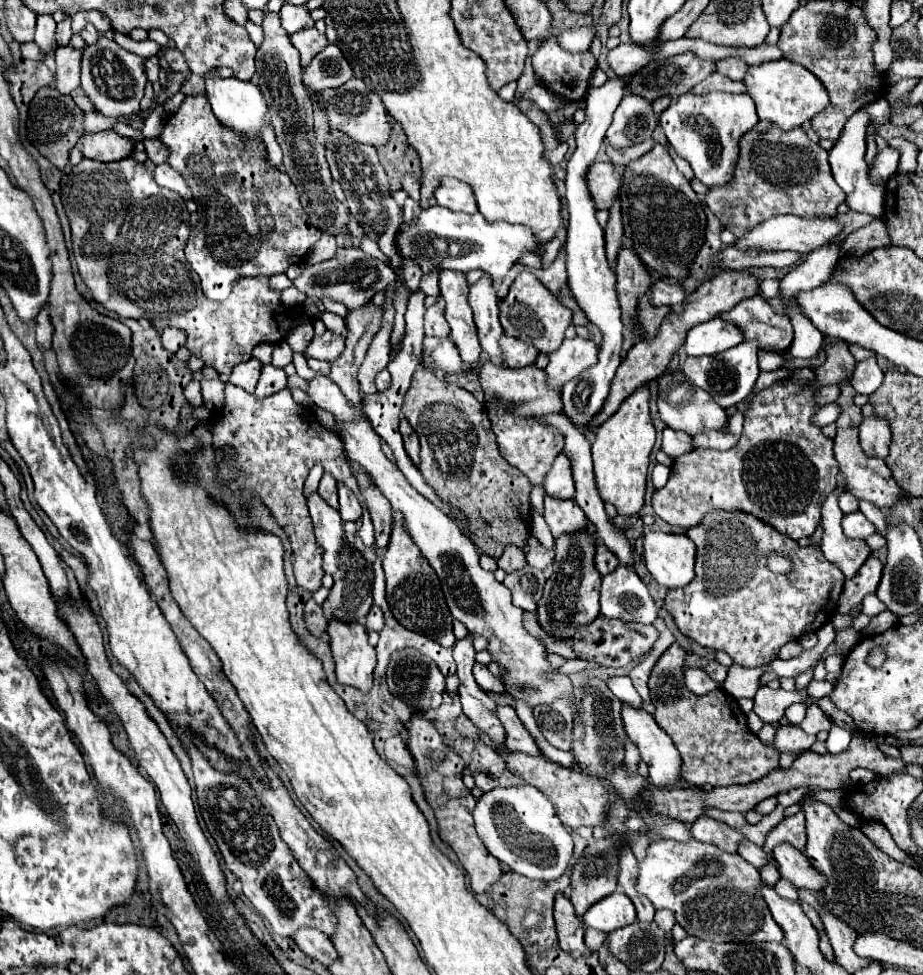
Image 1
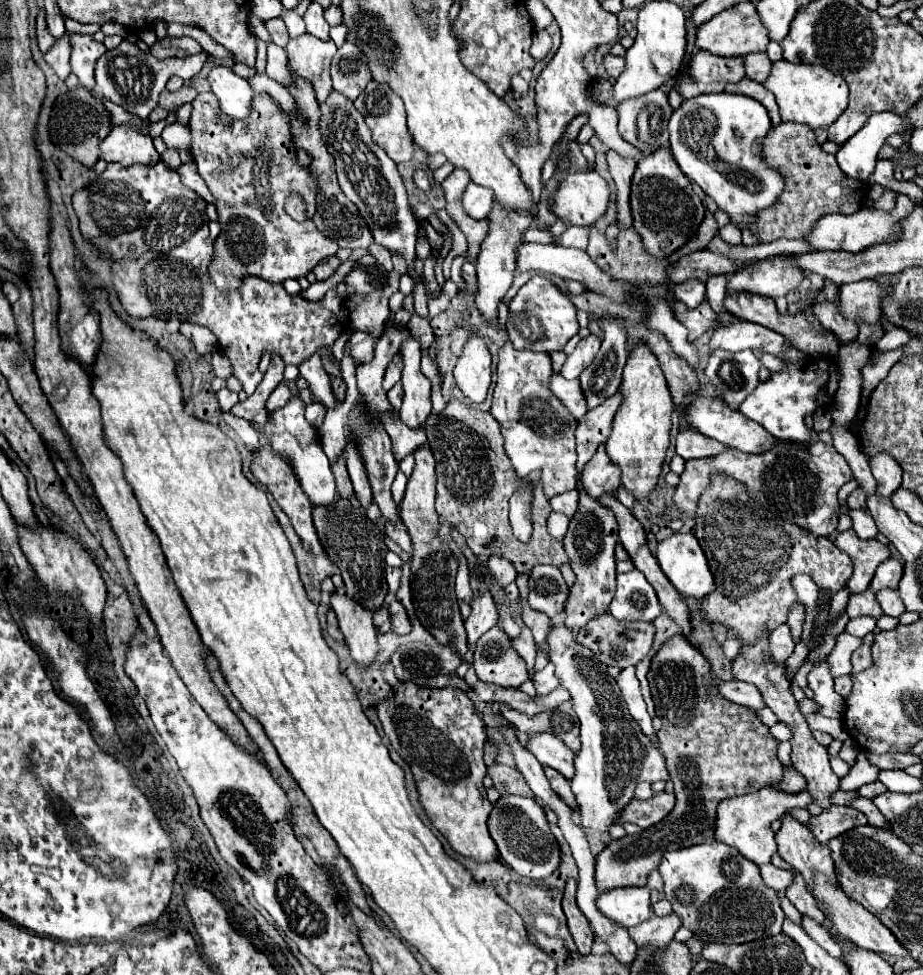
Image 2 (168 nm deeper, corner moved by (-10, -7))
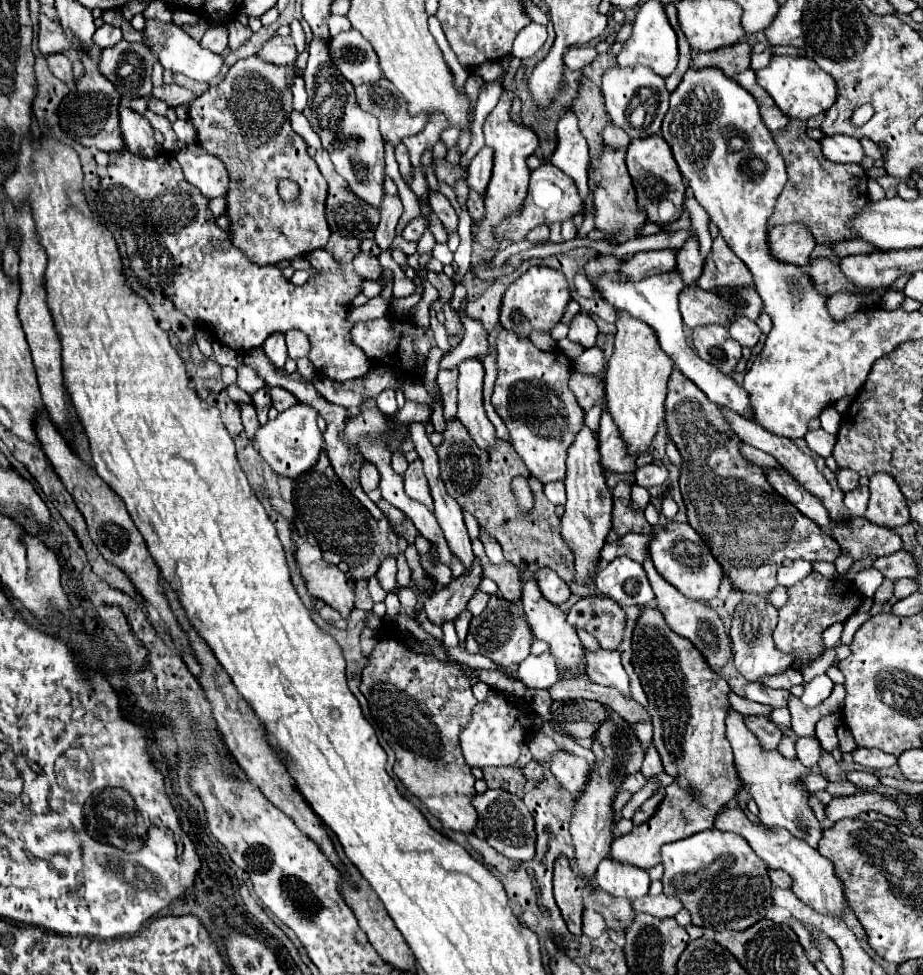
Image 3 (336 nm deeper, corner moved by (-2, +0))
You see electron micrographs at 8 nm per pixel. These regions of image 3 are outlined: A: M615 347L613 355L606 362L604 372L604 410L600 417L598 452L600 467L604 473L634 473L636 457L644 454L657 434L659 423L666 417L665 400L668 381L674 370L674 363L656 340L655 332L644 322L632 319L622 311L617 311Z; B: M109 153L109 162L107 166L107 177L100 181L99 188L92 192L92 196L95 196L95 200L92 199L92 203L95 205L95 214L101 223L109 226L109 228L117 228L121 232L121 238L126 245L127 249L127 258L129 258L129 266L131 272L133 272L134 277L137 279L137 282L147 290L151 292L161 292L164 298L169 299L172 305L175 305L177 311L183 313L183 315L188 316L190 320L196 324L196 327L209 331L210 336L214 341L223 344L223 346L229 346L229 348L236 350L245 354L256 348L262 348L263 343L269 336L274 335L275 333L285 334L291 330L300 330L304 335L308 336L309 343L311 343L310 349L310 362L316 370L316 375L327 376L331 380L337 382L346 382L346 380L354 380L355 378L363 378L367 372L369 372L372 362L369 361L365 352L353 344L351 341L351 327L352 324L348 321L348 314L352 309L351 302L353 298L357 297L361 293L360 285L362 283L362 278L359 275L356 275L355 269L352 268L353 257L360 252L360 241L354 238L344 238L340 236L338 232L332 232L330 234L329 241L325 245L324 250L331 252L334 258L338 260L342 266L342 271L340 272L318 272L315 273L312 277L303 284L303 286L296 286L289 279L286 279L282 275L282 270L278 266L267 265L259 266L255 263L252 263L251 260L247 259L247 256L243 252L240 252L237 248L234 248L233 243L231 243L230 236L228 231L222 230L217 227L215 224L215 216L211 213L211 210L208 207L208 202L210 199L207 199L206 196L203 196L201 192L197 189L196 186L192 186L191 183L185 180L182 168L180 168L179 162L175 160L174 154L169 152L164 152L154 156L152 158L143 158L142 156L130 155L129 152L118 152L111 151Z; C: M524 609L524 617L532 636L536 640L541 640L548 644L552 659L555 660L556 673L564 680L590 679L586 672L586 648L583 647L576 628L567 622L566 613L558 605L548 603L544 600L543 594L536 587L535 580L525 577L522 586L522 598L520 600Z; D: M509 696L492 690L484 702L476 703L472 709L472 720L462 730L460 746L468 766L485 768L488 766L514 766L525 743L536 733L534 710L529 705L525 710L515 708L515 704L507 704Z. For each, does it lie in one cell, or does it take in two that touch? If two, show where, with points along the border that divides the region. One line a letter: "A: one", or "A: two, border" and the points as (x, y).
A: two, border (604, 410), (618, 429), (619, 438), (625, 445), (626, 451), (635, 457)
B: one
C: one
D: one

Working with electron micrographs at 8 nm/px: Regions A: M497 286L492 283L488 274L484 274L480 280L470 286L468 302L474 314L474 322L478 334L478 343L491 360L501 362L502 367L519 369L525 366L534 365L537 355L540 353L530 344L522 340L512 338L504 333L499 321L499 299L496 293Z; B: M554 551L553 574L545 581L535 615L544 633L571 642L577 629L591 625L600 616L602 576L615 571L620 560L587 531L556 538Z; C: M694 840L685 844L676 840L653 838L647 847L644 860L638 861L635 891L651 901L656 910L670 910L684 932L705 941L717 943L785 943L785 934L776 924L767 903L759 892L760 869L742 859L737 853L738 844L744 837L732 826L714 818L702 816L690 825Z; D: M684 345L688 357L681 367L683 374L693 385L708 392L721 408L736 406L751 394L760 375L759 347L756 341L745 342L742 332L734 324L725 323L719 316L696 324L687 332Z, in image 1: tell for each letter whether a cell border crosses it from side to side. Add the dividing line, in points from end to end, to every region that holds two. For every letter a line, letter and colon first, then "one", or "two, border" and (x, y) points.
A: two, border (503, 332), (498, 340), (502, 362)
B: two, border (597, 540), (593, 553), (593, 565), (601, 576)
C: two, border (694, 839), (711, 843), (728, 853), (735, 853)
D: two, border (744, 341), (719, 353), (688, 357)

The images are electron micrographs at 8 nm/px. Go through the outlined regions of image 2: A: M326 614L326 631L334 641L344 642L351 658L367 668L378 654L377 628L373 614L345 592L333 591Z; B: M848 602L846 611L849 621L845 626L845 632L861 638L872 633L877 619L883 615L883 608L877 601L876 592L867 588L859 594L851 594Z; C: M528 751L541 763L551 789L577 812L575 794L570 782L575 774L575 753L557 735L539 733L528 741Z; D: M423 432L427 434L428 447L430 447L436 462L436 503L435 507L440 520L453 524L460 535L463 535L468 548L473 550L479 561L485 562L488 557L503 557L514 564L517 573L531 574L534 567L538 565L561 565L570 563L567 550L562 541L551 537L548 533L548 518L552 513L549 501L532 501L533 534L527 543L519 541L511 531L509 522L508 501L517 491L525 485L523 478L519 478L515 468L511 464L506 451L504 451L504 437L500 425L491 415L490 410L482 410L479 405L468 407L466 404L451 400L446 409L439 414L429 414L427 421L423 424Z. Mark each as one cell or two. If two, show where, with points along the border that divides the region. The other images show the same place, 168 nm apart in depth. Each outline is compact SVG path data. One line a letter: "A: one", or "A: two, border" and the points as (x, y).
A: two, border (331, 607), (337, 624), (344, 641)
B: two, border (849, 618), (866, 614), (876, 619)
C: two, border (543, 767), (545, 765), (551, 766), (569, 782)
D: one

